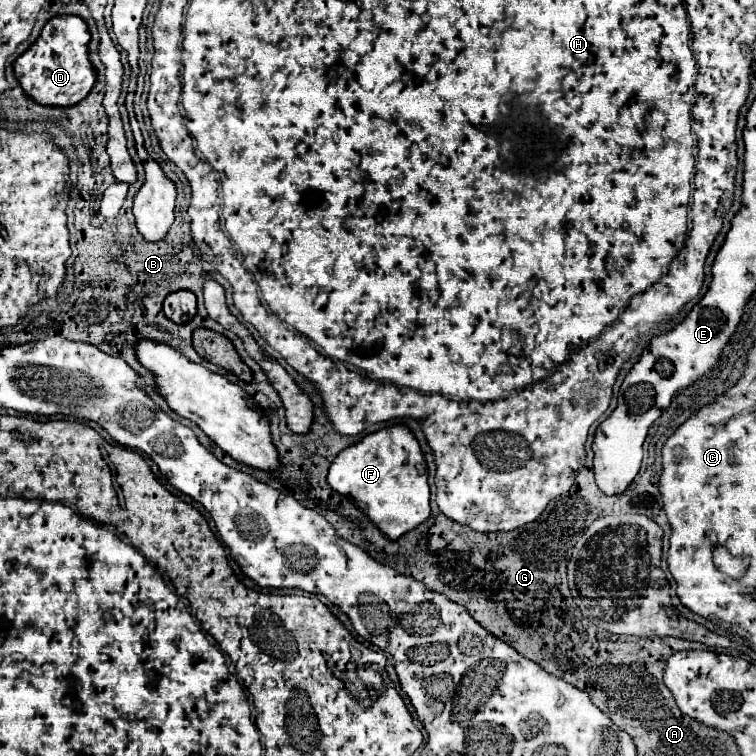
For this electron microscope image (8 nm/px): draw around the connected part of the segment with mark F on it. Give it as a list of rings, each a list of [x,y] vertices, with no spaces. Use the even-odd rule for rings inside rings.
[[[392,424],[366,434],[358,444],[344,448],[332,462],[328,484],[358,504],[388,538],[400,538],[430,516],[430,488],[422,448],[406,424]]]

